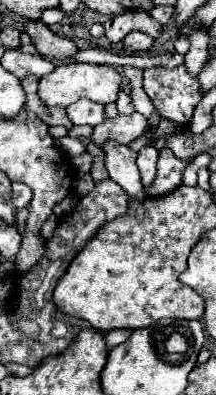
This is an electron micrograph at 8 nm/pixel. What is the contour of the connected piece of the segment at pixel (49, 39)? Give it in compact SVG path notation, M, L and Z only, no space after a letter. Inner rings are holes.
M27 22L25 24L27 34L31 36L31 44L39 50L41 56L47 58L69 58L75 60L77 54L77 46L73 40L57 36L55 32L51 32L43 22Z

